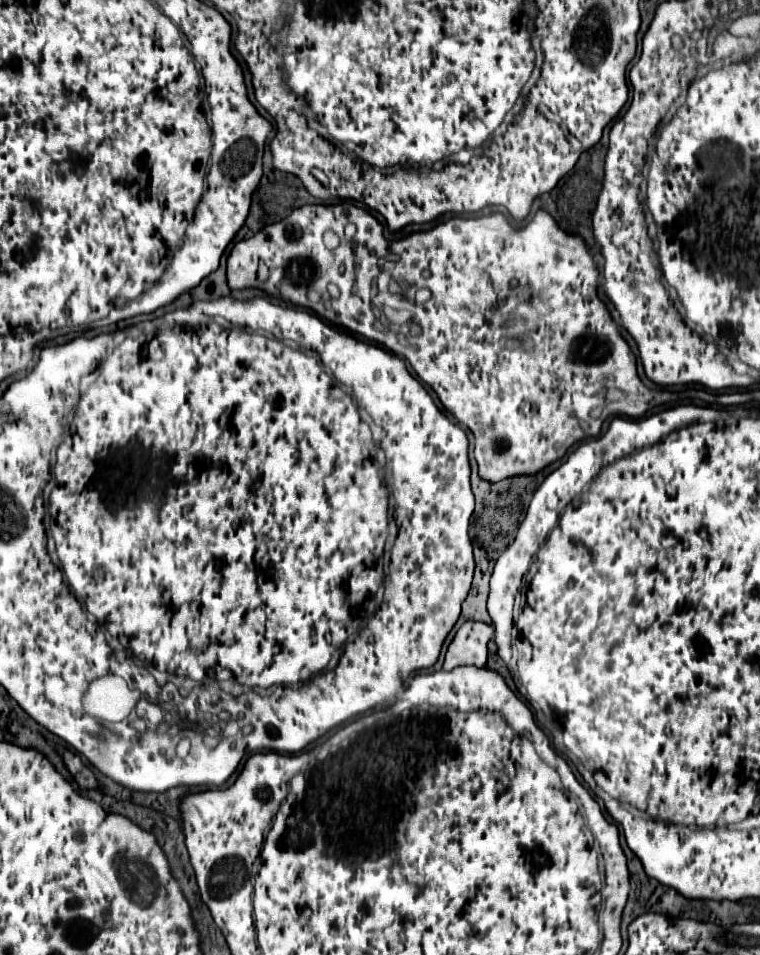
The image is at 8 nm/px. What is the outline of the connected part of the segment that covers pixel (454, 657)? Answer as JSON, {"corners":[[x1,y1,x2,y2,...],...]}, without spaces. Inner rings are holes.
{"corners":[[474,620,464,622,448,646,444,670,452,670,456,666,486,668,486,660,488,660,486,644,492,636,494,636,494,628,490,624,474,622]]}

